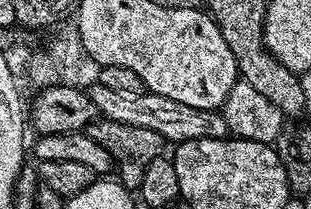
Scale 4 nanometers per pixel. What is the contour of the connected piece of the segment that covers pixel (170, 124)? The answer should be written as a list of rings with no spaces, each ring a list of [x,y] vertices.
[[[98,82],[93,83],[90,95],[97,113],[103,118],[130,126],[140,126],[147,130],[156,130],[165,142],[177,144],[194,138],[225,138],[229,135],[226,118],[220,110],[198,110],[194,106],[186,106],[182,102],[174,102],[170,98],[162,98],[162,94],[154,94],[145,90],[142,94],[109,90]]]

